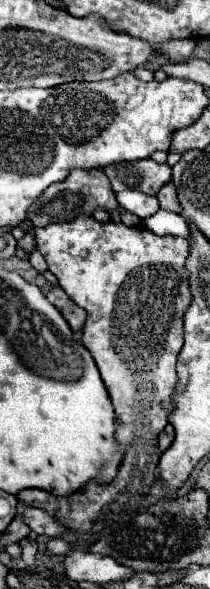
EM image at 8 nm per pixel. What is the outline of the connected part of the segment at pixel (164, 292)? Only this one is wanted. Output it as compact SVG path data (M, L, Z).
M78 215L74 221L68 223L38 227L34 229L34 237L38 251L44 255L48 269L56 275L60 287L76 305L80 305L88 313L88 319L82 327L82 341L92 353L106 383L106 389L112 397L120 421L116 437L126 443L126 455L120 465L118 477L110 485L100 487L90 483L84 491L72 493L70 497L54 497L52 493L40 489L24 489L16 495L16 499L28 507L38 505L70 531L96 533L108 523L134 513L156 479L156 465L162 455L162 451L158 449L158 433L168 423L168 413L172 409L170 395L178 381L176 357L184 345L184 313L192 299L188 275L184 271L184 259L188 257L190 243L184 237L160 237L148 229L126 227L124 223L114 221L100 223L94 217L86 215Z

